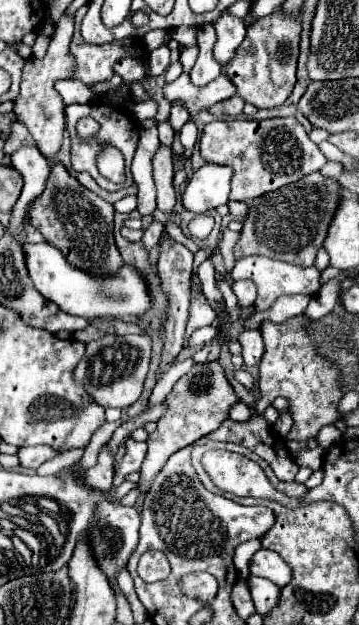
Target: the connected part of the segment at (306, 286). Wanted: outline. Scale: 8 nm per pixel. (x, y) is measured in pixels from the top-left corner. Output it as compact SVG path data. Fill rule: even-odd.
M262 255L240 257L234 265L234 269L230 271L230 275L234 281L250 279L256 283L256 287L258 287L258 295L256 295L256 303L254 303L256 311L266 311L280 295L292 295L292 293L316 295L320 291L320 271L316 267L300 267L300 265L286 263L286 261L262 257Z

